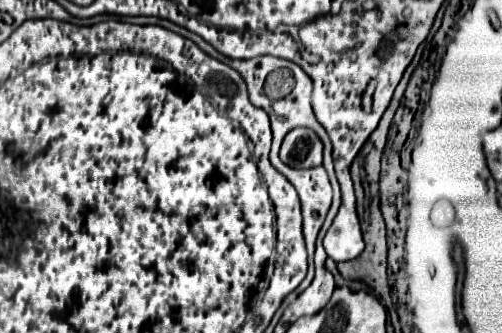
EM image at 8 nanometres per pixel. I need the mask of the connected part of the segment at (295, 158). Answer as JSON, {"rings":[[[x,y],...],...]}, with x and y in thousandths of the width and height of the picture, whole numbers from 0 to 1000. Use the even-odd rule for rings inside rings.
{"rings":[[[588,381],[568,405],[556,471],[576,502],[631,502],[643,483],[643,429],[624,387]]]}

